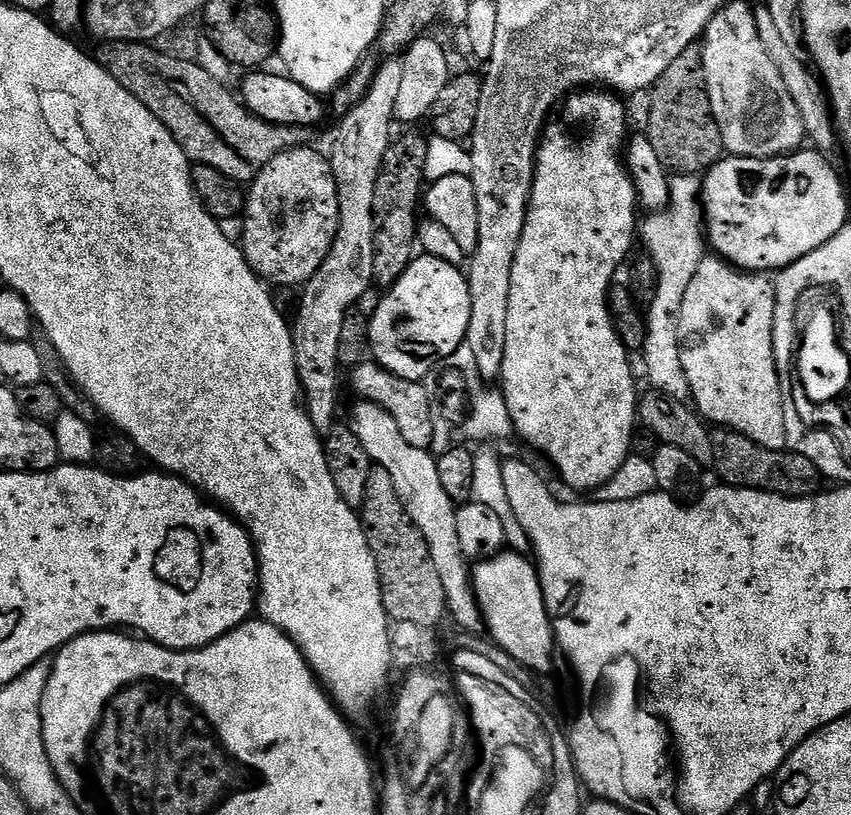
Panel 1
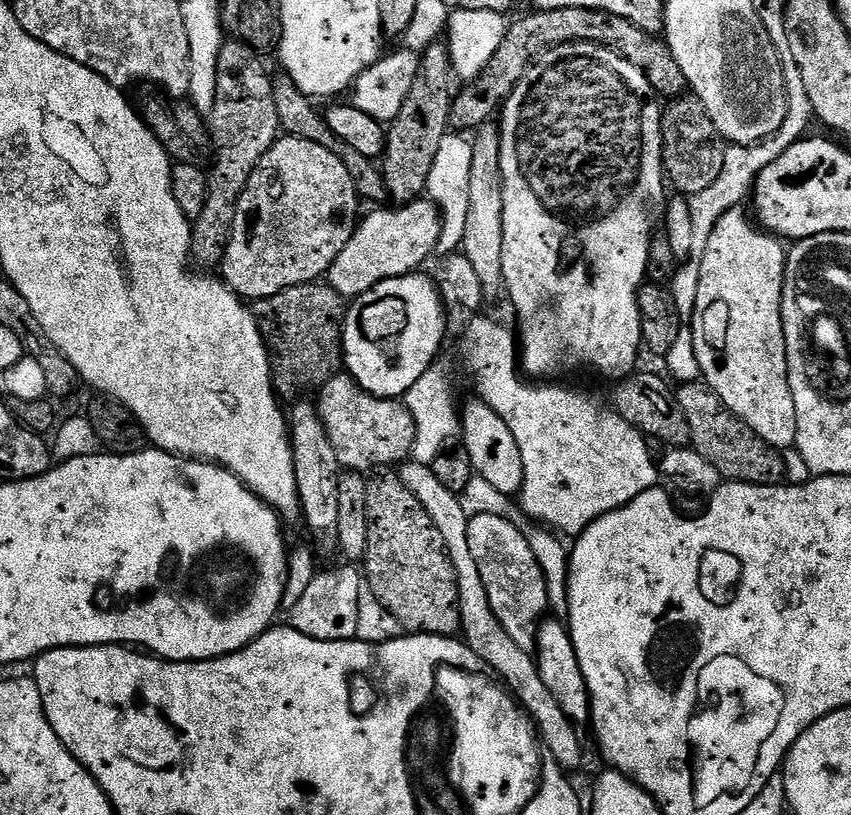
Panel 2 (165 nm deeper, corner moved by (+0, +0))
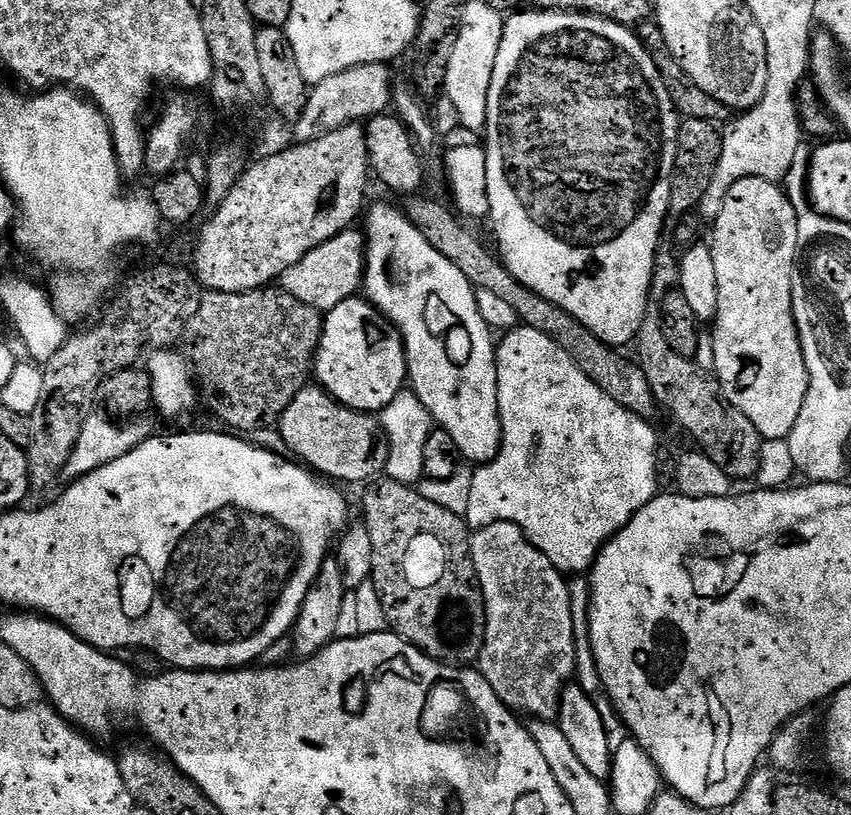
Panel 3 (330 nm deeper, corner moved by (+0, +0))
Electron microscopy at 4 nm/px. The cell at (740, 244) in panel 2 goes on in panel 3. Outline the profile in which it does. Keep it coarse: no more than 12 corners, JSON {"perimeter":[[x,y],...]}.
{"perimeter":[[777,181],[730,186],[711,228],[723,399],[787,440],[808,393]]}

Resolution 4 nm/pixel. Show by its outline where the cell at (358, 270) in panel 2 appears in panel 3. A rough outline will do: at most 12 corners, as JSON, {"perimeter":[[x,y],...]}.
{"perimeter":[[366,236],[322,242],[278,284],[326,314],[361,291]]}

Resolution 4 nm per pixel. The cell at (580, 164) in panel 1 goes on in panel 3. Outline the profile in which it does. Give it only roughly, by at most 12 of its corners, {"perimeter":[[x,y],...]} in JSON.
{"perimeter":[[505,19],[488,216],[602,342],[650,312],[681,117],[633,29]]}

